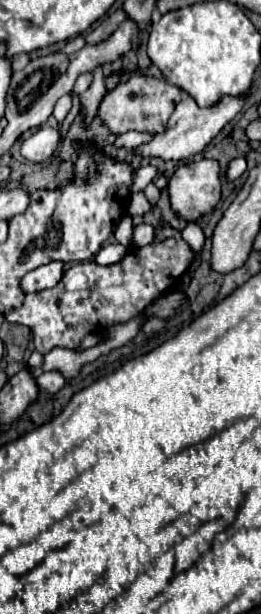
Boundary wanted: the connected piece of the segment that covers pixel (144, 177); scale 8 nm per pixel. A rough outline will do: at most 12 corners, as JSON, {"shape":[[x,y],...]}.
{"shape":[[153,165],[135,171],[131,193],[143,191],[155,177]]}

